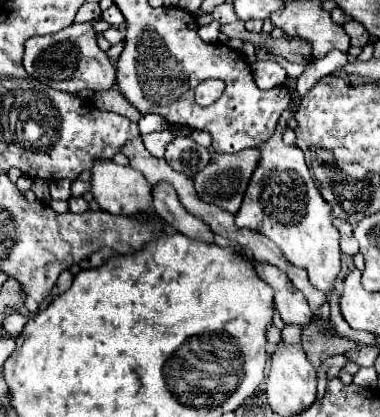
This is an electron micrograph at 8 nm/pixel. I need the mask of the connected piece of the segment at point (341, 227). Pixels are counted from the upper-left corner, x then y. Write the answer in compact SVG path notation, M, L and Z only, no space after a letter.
M333 220L335 228L341 232L341 252L347 254L347 256L355 256L359 252L359 246L357 246L357 240L351 232L351 224L349 222L343 222L343 220Z

